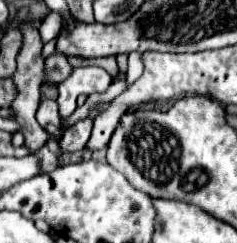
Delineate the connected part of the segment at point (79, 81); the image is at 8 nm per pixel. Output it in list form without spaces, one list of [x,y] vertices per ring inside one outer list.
[[[96,66],[86,68],[74,68],[72,74],[58,84],[58,106],[60,116],[68,118],[76,110],[76,98],[80,94],[94,94],[94,92],[106,92],[112,84],[112,78],[106,70]]]

